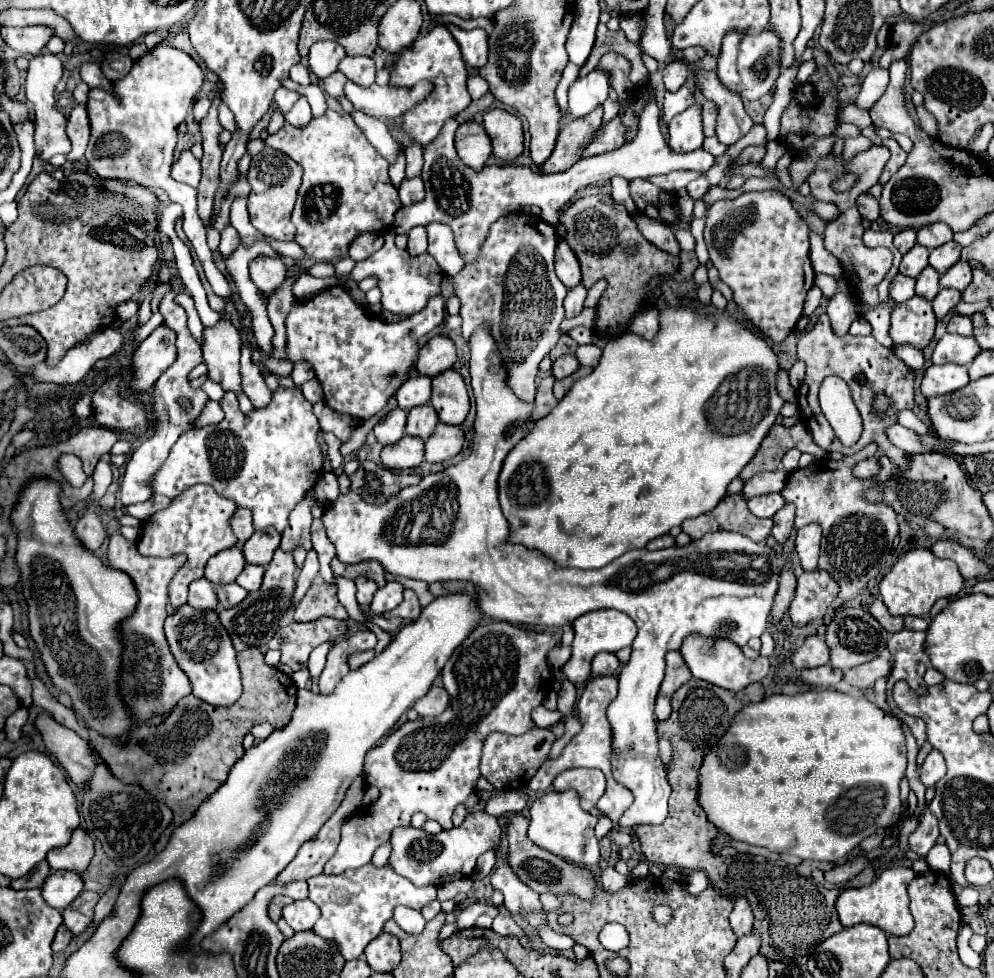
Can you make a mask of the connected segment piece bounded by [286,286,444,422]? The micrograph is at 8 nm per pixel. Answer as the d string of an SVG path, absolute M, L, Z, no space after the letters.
M332 286L310 300L294 302L292 310L286 318L288 328L288 358L292 362L308 362L312 364L316 378L324 388L324 402L338 414L348 414L358 422L366 422L374 414L386 408L388 400L396 394L396 390L408 380L410 368L418 360L420 344L418 340L444 322L444 298L434 296L424 310L408 316L400 322L384 322L378 316L372 316L366 308L358 306L344 286Z

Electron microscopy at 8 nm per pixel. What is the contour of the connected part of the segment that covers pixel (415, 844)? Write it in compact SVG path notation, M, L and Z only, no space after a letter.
M472 812L460 826L452 830L442 830L440 834L426 834L424 830L412 826L396 828L390 838L392 856L388 864L416 886L440 886L444 882L470 876L478 856L486 850L492 850L500 842L500 832L502 828L498 820L486 812Z

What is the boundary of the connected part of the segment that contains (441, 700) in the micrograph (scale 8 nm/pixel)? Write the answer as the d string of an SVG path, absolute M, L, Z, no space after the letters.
M432 686L430 688L430 692L422 698L422 700L418 700L416 704L414 704L414 710L418 712L418 716L438 716L438 714L442 714L444 710L446 710L446 706L448 706L448 694L446 694L446 690L444 688L440 688L440 686Z

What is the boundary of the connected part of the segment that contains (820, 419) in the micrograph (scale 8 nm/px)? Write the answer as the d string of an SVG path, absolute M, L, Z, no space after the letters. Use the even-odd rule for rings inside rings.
M820 314L818 322L814 324L814 328L810 328L800 340L798 340L798 358L806 364L806 378L802 382L802 386L798 390L806 390L802 394L802 398L806 398L806 404L810 408L810 414L806 418L806 424L814 436L814 442L824 448L826 452L840 452L844 456L854 454L856 450L862 450L866 444L870 442L878 442L880 446L880 454L888 454L890 460L900 468L908 468L910 464L910 454L902 452L900 448L896 448L888 436L886 436L886 428L890 428L892 424L896 424L896 416L900 410L910 410L914 406L914 370L908 368L890 348L884 348L882 344L878 344L872 336L836 336L832 326L830 326L830 318L828 314ZM826 376L840 376L842 380L848 382L850 390L852 390L852 398L854 404L858 408L858 412L862 414L864 420L864 432L858 440L858 444L854 444L852 448L844 448L840 444L840 440L834 436L834 430L830 426L830 422L824 418L824 414L820 412L820 406L816 402L816 392L818 392L818 384L822 382L822 378ZM878 392L886 392L892 400L894 400L894 408L888 412L886 418L874 418L874 410L872 410L872 400Z

